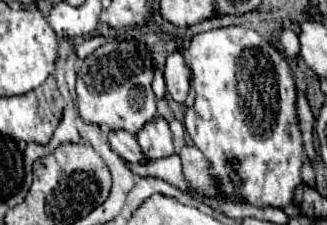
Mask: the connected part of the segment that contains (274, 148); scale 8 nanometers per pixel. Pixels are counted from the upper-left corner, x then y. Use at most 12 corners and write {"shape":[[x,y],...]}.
{"shape":[[244,26],[192,38],[184,124],[218,190],[292,206],[296,78]]}

